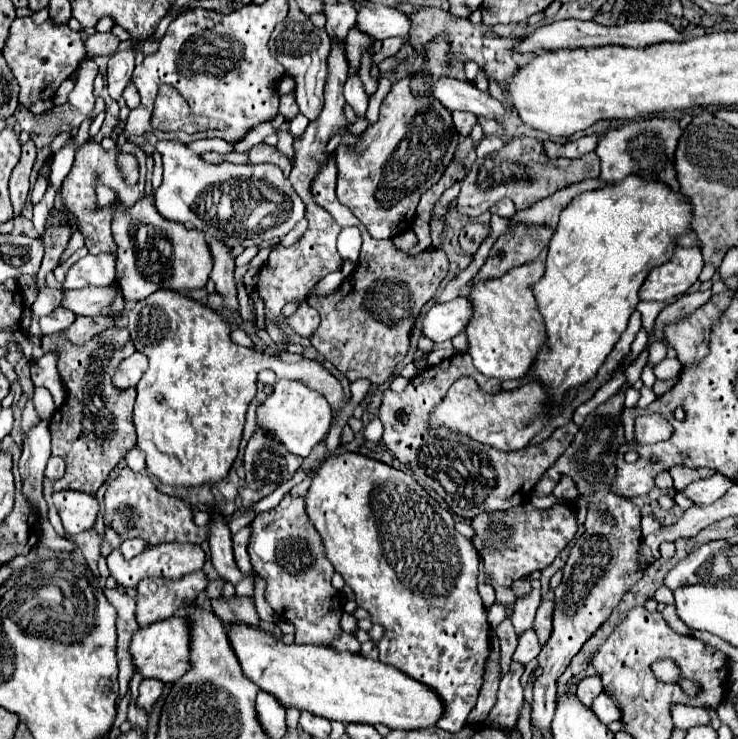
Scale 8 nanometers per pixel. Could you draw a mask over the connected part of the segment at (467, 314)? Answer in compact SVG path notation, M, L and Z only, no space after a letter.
M457 297L449 303L437 303L423 319L423 335L441 343L465 331L473 319L473 303L467 297Z

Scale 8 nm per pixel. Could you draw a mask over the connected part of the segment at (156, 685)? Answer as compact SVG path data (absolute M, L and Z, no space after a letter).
M143 679L139 685L139 697L135 701L137 709L143 709L147 715L151 715L153 705L159 701L159 697L163 695L165 683L159 679Z

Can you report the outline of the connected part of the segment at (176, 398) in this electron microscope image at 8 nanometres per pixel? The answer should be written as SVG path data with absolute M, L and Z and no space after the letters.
M157 291L149 295L149 299L143 299L127 311L127 327L133 335L135 349L149 357L149 369L137 383L137 401L133 413L137 447L147 455L147 471L161 483L191 489L193 485L201 483L217 483L229 475L229 469L239 453L247 407L257 393L257 373L261 369L273 369L275 375L307 381L315 391L323 391L333 407L331 427L344 407L345 389L325 367L315 361L281 363L269 355L257 355L247 347L233 345L229 339L231 329L225 317L211 311L207 305L189 299L187 295L171 291Z

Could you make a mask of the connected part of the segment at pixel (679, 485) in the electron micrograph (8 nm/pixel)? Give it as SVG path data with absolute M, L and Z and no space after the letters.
M675 465L669 469L673 481L675 481L675 489L683 489L687 487L687 483L697 481L697 479L707 479L711 477L715 471L713 469L701 469L701 467L685 467L685 465Z

